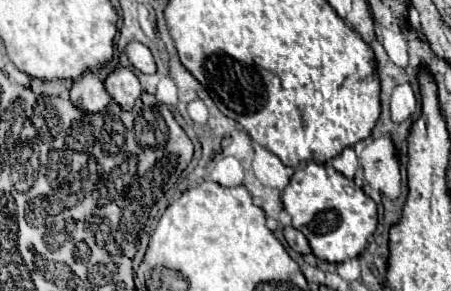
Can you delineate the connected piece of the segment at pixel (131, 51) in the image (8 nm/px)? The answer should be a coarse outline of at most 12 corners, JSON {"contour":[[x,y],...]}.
{"contour":[[129,42],[125,54],[143,74],[155,74],[151,50]]}

